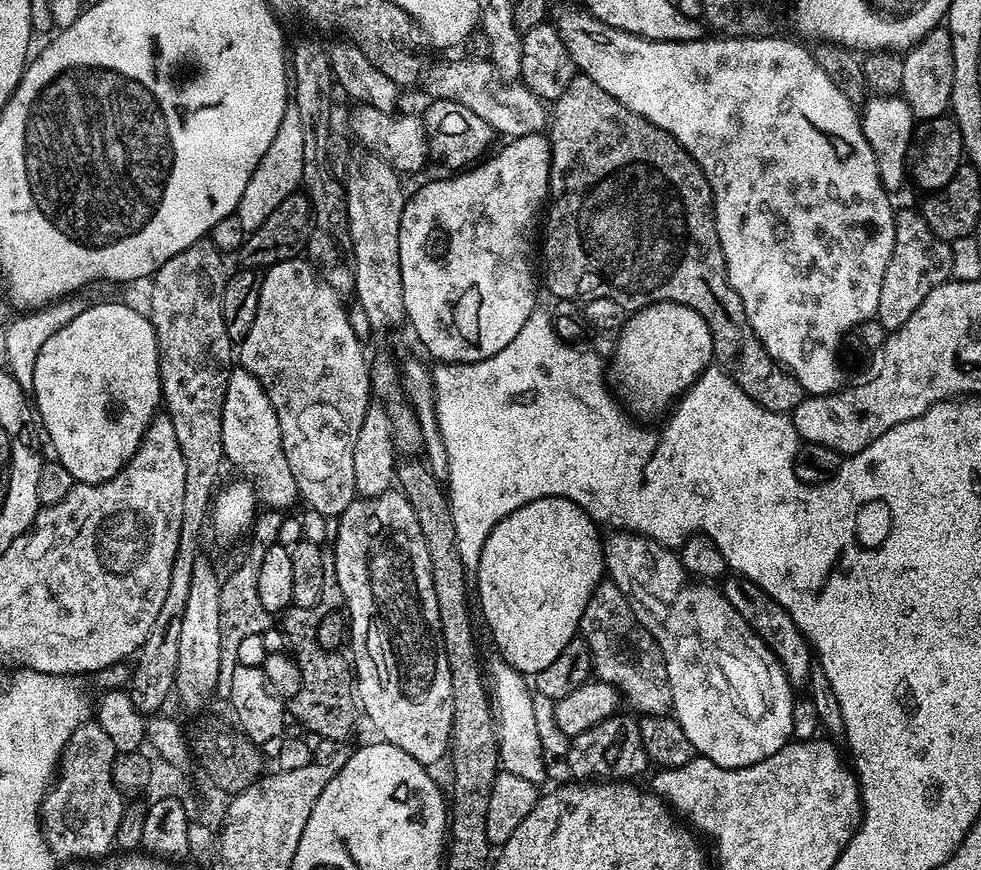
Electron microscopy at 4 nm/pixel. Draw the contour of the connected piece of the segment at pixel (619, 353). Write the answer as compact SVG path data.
M658 302L645 308L639 308L623 321L619 329L620 337L616 340L616 353L610 360L610 368L616 371L628 400L636 408L644 412L652 412L655 408L664 408L675 401L695 383L708 365L713 363L712 331L706 322L694 310L674 302Z

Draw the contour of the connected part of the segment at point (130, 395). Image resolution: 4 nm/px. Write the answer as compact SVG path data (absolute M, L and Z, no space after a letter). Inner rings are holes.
M93 303L91 308L82 310L74 322L66 322L62 330L50 334L46 342L42 345L42 350L38 350L38 358L34 362L34 374L30 385L30 396L34 401L34 412L44 423L44 432L48 435L48 440L52 443L55 459L59 460L66 470L70 470L73 481L81 484L101 484L106 480L112 480L113 477L123 470L128 459L136 453L136 448L140 445L140 439L148 429L148 423L157 413L156 406L162 402L162 371L158 368L158 346L156 345L156 331L152 325L151 319L144 316L136 308L131 308L128 304L100 304Z

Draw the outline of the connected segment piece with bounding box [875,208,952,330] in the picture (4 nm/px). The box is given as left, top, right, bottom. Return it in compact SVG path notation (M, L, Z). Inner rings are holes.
M912 208L899 209L896 212L896 229L894 230L894 250L882 278L882 294L878 294L878 310L875 319L880 320L884 330L901 328L926 302L926 294L938 286L947 284L952 275L952 245L949 241L938 238L923 215Z

